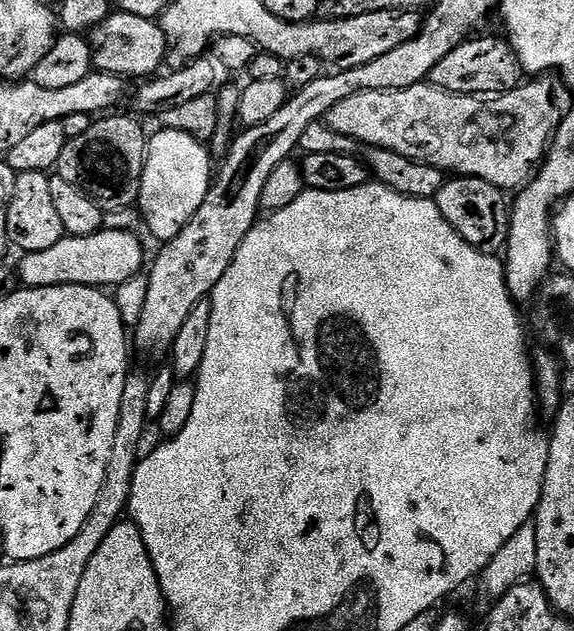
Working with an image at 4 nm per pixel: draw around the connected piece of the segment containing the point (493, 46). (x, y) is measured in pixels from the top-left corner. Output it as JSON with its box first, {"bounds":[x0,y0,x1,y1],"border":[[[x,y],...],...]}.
{"bounds":[429,35,523,95],"border":[[[482,35],[479,39],[471,37],[466,42],[456,45],[456,49],[452,49],[452,53],[448,53],[448,57],[444,57],[444,61],[436,65],[436,69],[432,69],[429,82],[452,93],[499,95],[502,91],[511,91],[519,86],[523,75],[516,53],[510,48],[509,39]]]}

